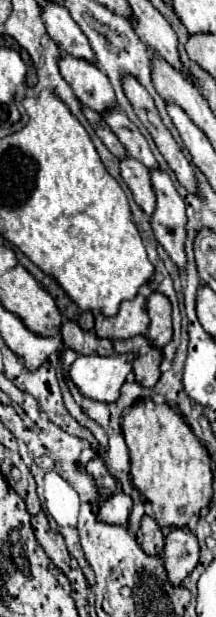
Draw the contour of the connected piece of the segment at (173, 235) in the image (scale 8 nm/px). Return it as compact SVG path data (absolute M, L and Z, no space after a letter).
M152 170L152 186L156 192L156 210L152 214L152 228L156 240L162 244L162 248L168 252L172 262L186 270L186 210L184 200L178 196L172 180L162 170Z

